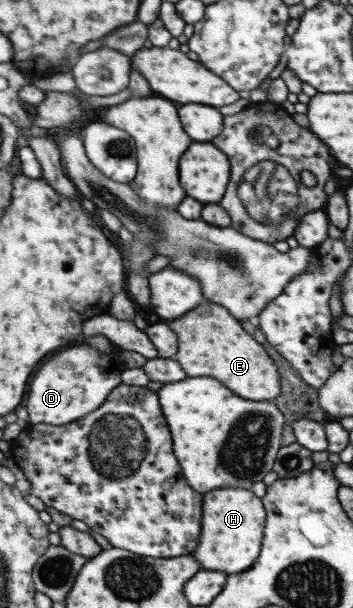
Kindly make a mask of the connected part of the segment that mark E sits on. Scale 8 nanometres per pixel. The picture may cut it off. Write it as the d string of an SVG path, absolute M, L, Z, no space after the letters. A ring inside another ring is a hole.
M205 303L195 307L185 317L169 321L169 327L179 337L179 351L175 359L189 377L215 377L235 395L249 401L274 400L280 394L280 377L273 359L263 345L247 335L239 321L221 305Z

